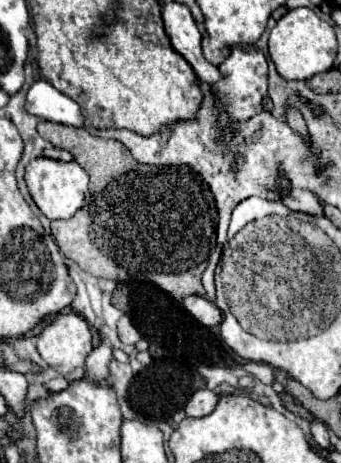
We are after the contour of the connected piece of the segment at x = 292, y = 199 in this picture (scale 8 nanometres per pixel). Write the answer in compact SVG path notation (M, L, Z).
M289 190L289 196L277 192L279 202L283 202L289 210L297 210L297 212L307 212L307 214L315 214L321 216L321 204L319 200L309 192L309 190Z

